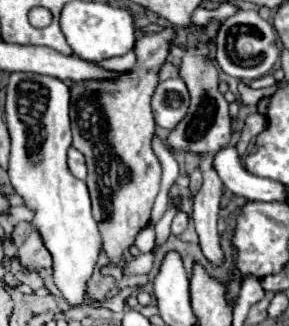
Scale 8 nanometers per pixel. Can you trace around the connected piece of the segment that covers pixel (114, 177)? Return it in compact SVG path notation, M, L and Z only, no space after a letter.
M174 28L160 34L146 34L136 40L136 64L114 80L82 80L70 86L72 146L80 150L88 164L88 190L94 218L104 232L104 250L112 264L124 260L124 252L134 244L136 234L148 224L150 210L160 190L162 168L152 150L154 118L150 98L158 84L158 74L170 54Z

